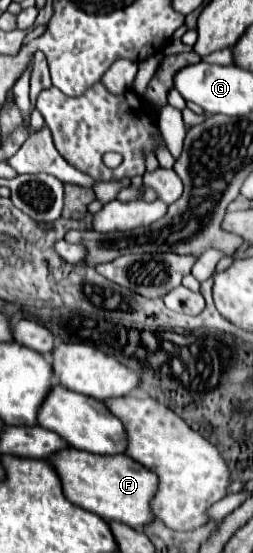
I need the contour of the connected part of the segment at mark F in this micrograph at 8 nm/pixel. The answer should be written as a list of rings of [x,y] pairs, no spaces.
[[[71,447],[71,455],[59,455],[53,465],[61,477],[63,491],[73,505],[91,511],[105,521],[125,523],[137,531],[143,531],[155,521],[151,501],[159,487],[159,477],[131,457],[115,455],[111,459],[103,459],[103,455],[87,455],[87,451]]]

